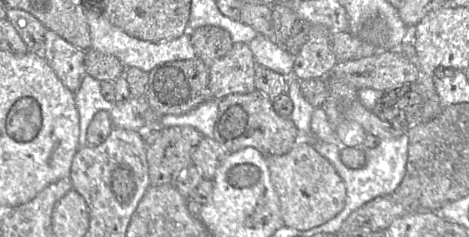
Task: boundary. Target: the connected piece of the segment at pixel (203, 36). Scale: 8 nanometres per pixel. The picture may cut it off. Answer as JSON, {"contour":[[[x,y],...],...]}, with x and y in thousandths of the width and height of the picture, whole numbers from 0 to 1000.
{"contour":[[[441,105],[401,135],[418,241],[437,266],[475,241],[499,190],[490,139],[471,114]]]}

